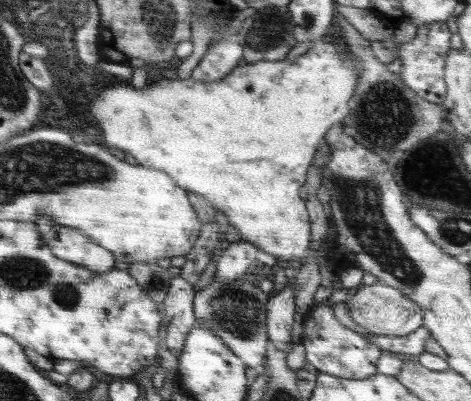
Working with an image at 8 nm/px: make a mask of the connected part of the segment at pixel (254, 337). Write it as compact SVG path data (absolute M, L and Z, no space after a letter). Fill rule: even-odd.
M250 276L230 283L220 283L212 279L208 285L195 292L193 312L196 321L202 323L204 327L210 327L227 344L227 348L244 362L245 366L260 372L263 370L269 346L268 332L266 332L269 301L270 293L260 290Z

